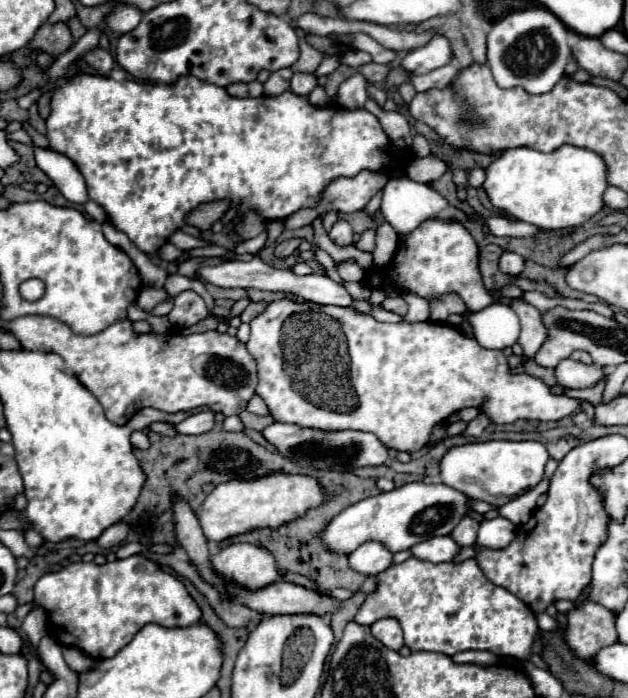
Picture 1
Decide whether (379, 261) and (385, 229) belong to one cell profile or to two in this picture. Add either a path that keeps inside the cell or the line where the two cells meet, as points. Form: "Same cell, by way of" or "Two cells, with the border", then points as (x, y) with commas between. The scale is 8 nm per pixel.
Same cell, by way of (384, 245)

